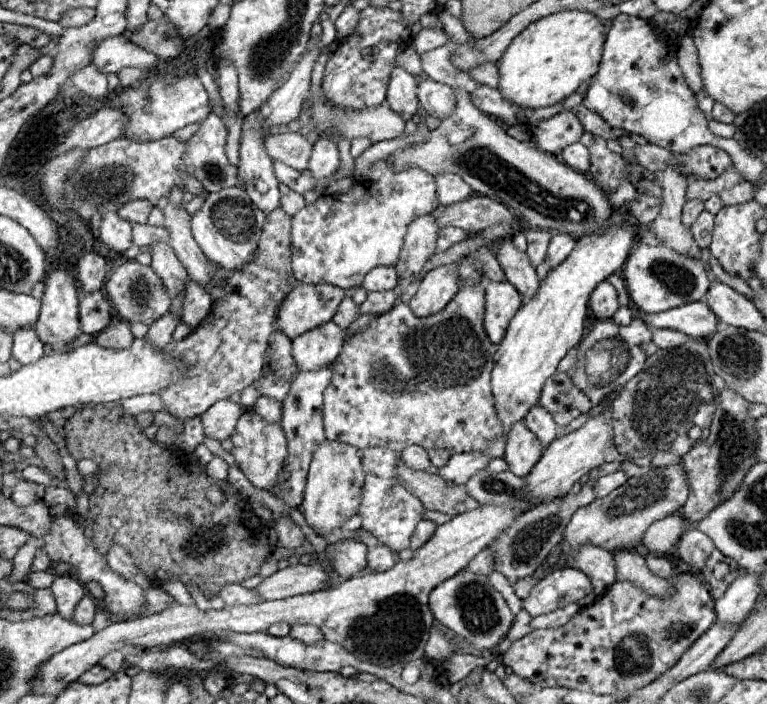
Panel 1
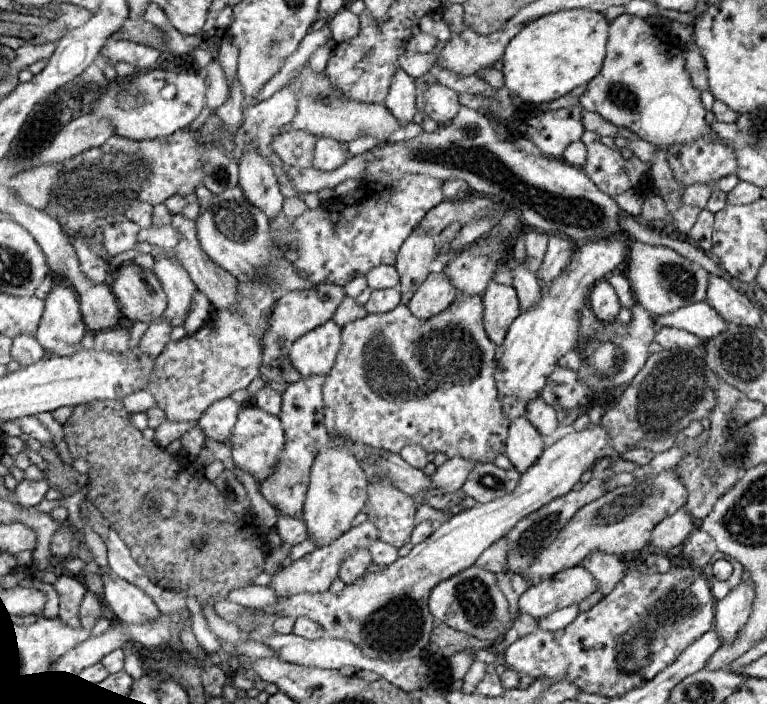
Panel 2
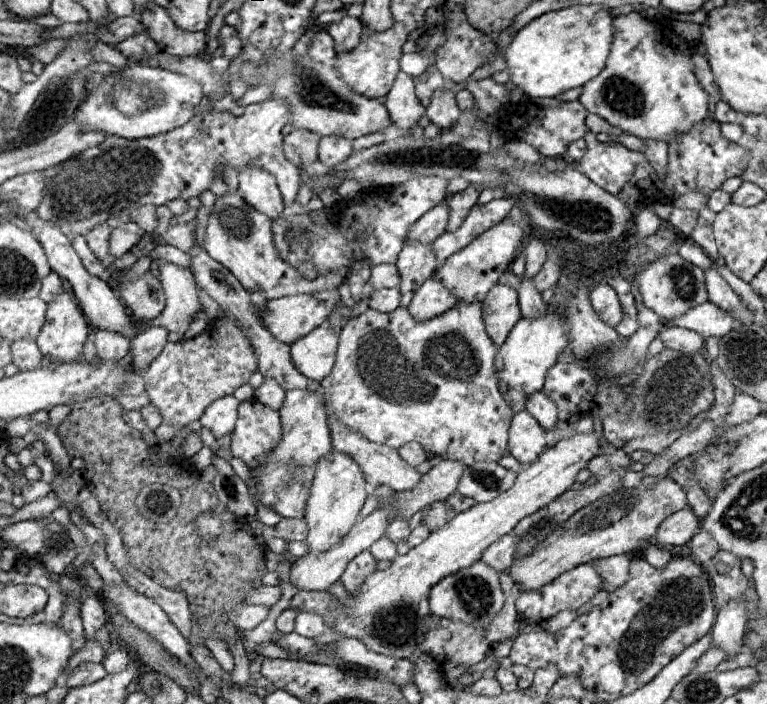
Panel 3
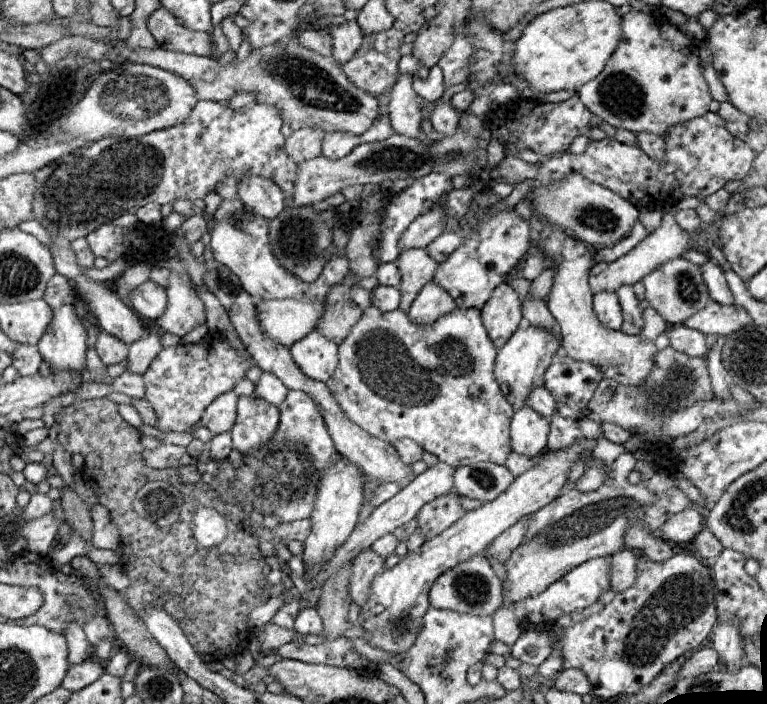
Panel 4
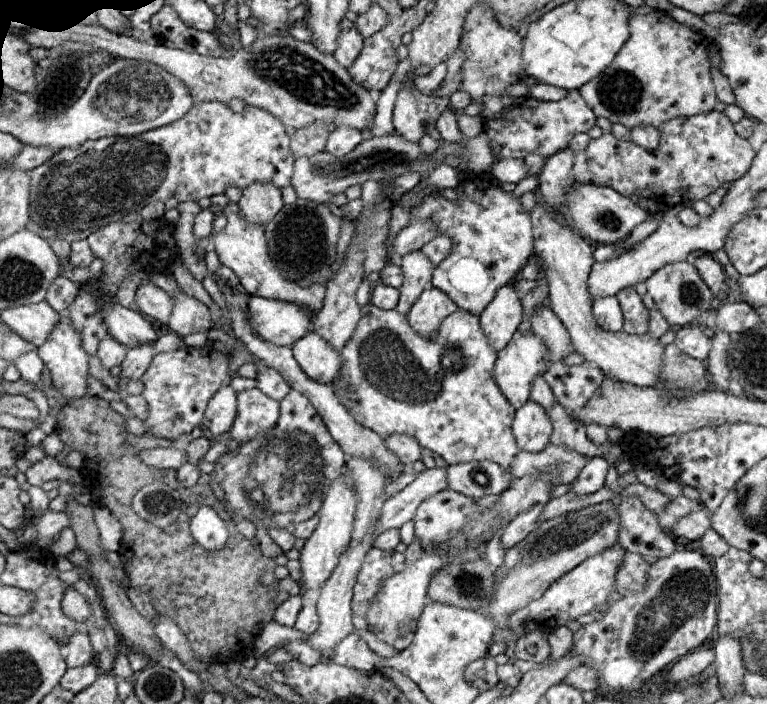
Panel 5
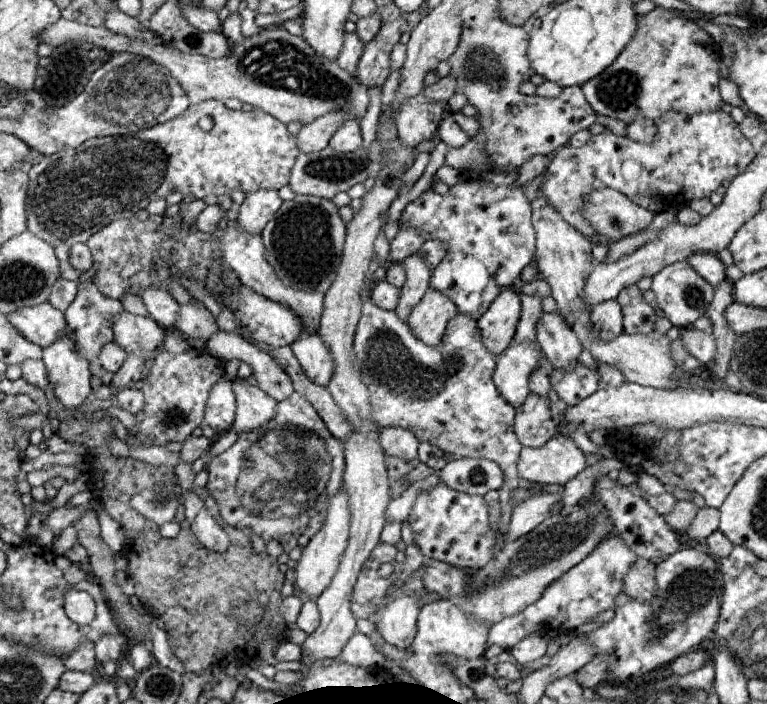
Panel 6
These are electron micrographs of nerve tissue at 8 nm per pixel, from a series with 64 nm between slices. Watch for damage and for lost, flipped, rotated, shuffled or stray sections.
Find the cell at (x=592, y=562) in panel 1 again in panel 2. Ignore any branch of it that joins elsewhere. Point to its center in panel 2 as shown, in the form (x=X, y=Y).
(x=609, y=569)

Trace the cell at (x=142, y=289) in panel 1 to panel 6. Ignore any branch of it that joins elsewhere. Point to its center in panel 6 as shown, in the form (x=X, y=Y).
(x=163, y=308)

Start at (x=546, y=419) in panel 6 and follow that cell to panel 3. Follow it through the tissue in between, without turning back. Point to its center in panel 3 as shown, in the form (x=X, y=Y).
(x=527, y=437)

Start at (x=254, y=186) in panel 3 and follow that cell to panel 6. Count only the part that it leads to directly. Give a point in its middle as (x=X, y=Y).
(x=258, y=209)

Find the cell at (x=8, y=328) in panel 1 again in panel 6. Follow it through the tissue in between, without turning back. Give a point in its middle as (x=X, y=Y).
(x=43, y=324)

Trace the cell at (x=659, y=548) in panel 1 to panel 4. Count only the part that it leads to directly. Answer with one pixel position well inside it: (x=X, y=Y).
(x=684, y=527)

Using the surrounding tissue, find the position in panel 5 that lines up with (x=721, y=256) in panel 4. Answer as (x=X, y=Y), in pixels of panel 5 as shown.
(x=721, y=256)

